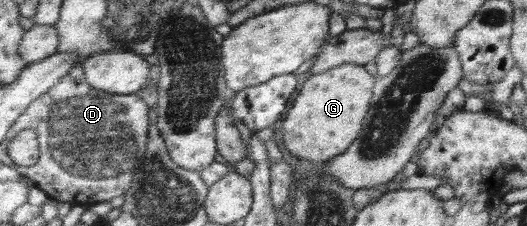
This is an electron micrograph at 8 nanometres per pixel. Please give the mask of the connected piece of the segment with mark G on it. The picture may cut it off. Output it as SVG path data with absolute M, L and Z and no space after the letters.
M343 64L320 74L311 74L299 89L283 118L283 139L286 149L300 159L328 162L342 154L347 145L358 137L370 101L373 77L363 66Z

